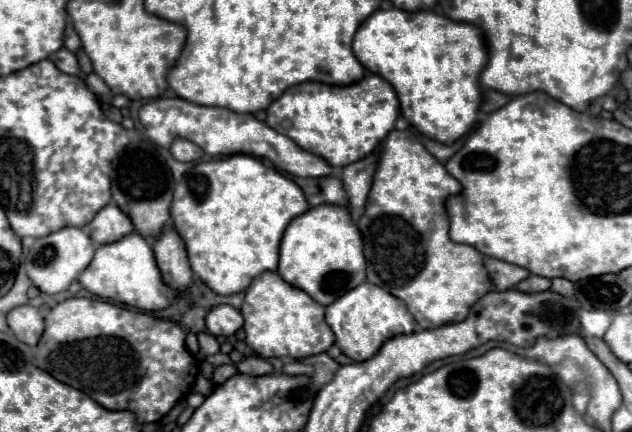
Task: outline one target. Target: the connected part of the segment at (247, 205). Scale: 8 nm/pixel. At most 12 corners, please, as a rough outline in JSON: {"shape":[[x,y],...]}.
{"shape":[[252,155],[198,163],[170,219],[218,295],[276,271],[300,187]]}

